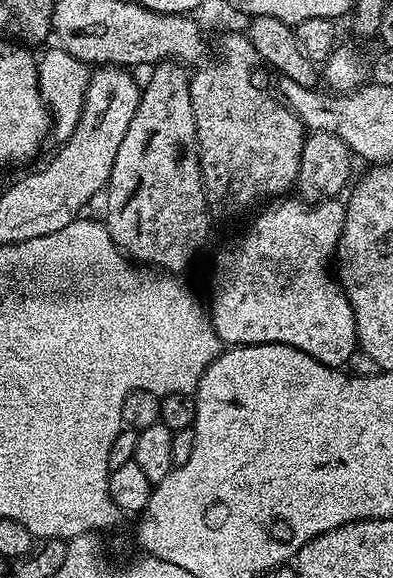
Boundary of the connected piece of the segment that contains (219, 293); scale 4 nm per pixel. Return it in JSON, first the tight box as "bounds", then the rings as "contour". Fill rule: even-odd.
{"bounds":[208,197,358,369],"contour":[[[282,197],[263,206],[262,215],[247,225],[243,235],[236,236],[215,253],[210,303],[208,299],[210,324],[223,344],[279,343],[300,349],[324,365],[342,369],[358,347],[354,310],[331,271],[344,229],[346,208],[338,199],[309,203],[301,197],[290,198]]]}

